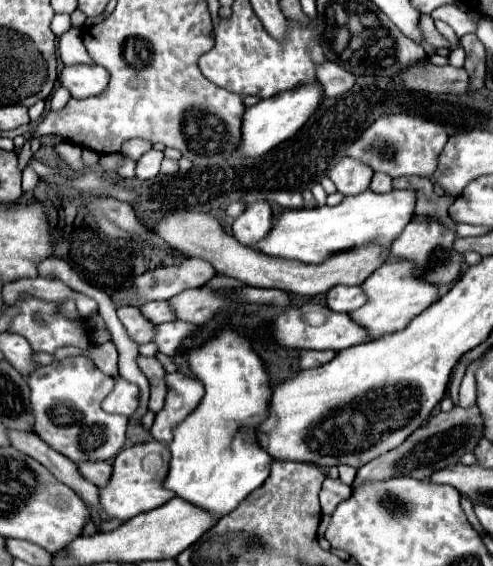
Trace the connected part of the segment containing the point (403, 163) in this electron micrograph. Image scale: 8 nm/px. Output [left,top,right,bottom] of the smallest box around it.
[345,113,449,177]

